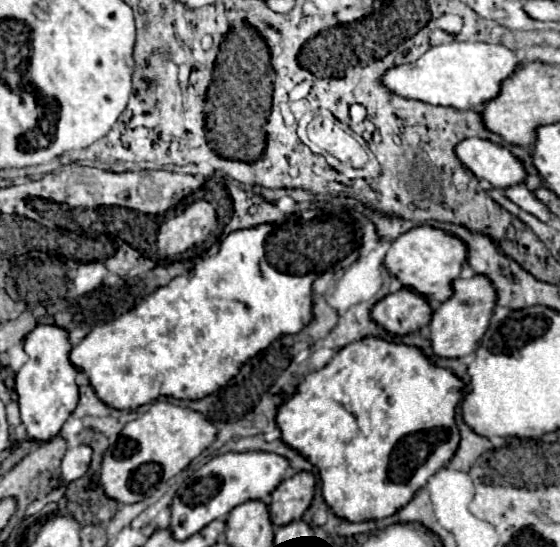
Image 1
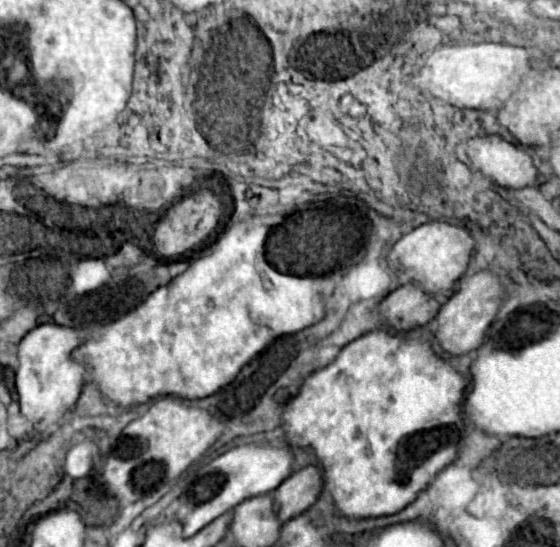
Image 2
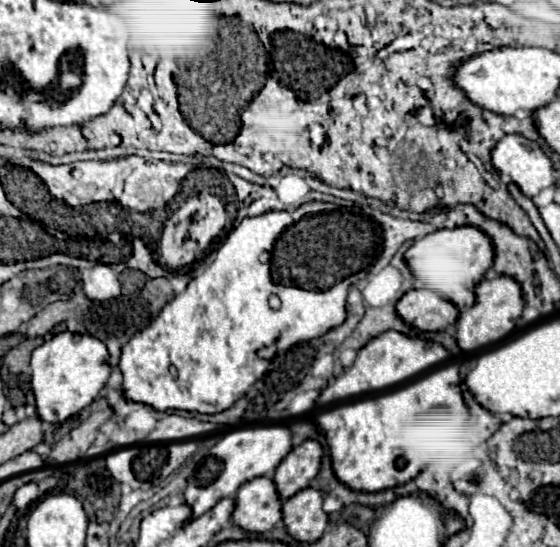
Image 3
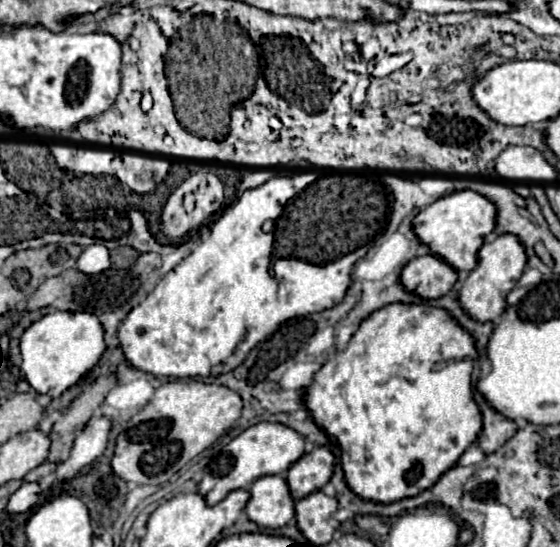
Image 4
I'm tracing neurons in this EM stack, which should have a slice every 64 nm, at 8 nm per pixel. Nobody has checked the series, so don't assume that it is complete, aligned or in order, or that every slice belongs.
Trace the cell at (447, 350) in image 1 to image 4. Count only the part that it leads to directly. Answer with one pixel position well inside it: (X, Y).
(502, 263)

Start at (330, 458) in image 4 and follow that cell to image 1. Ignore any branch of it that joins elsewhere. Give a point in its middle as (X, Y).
(292, 499)

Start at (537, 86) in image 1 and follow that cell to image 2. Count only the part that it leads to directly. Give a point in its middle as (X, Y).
(550, 99)

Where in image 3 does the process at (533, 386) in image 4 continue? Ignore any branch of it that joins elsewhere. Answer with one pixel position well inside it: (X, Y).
(546, 351)

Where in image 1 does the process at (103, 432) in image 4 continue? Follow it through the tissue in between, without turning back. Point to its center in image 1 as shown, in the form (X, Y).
(77, 462)

